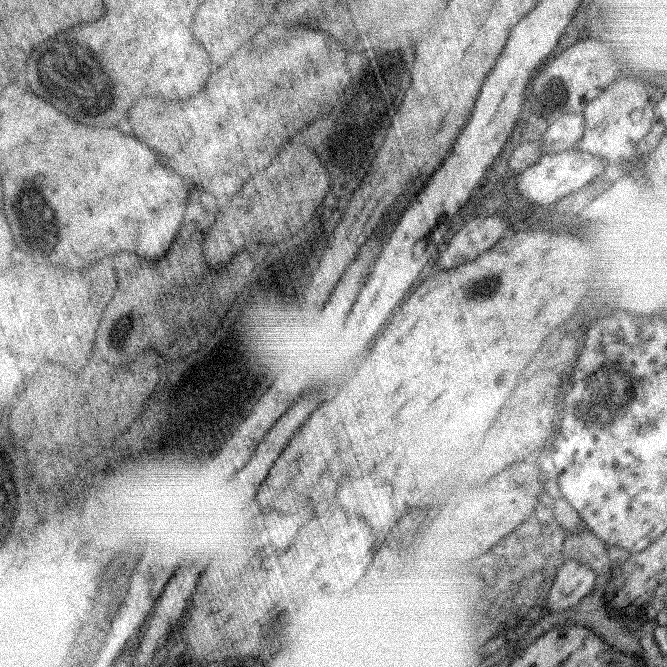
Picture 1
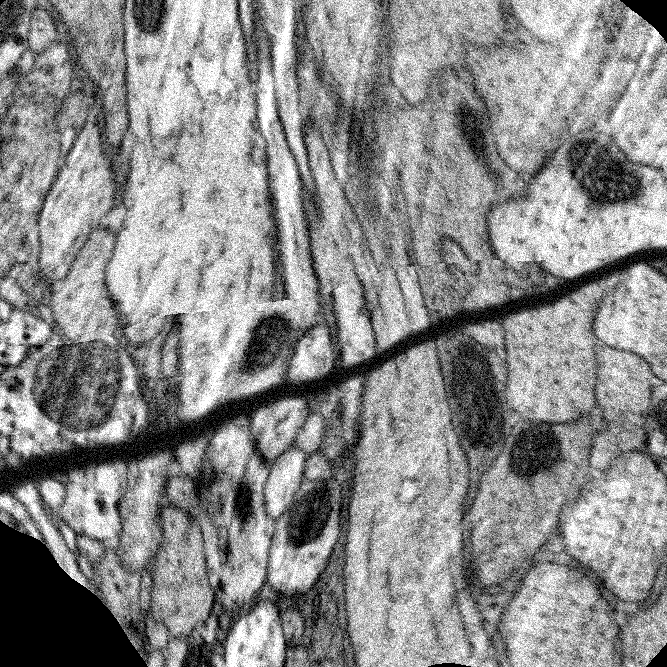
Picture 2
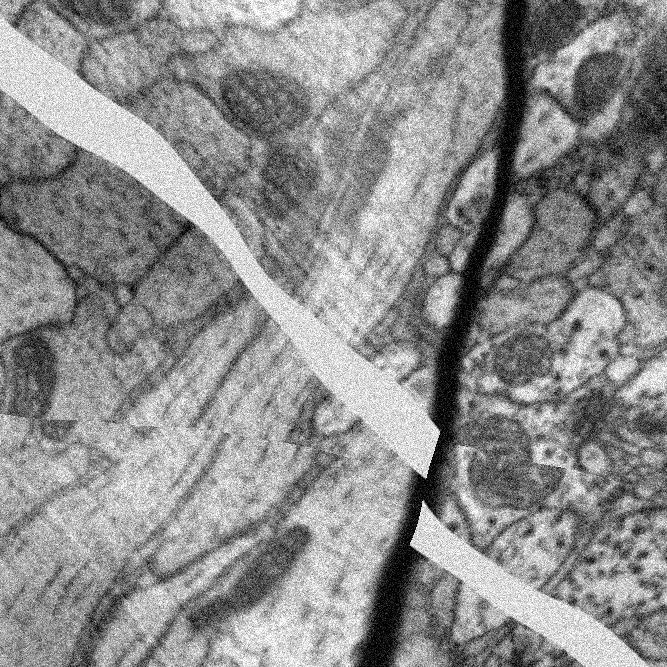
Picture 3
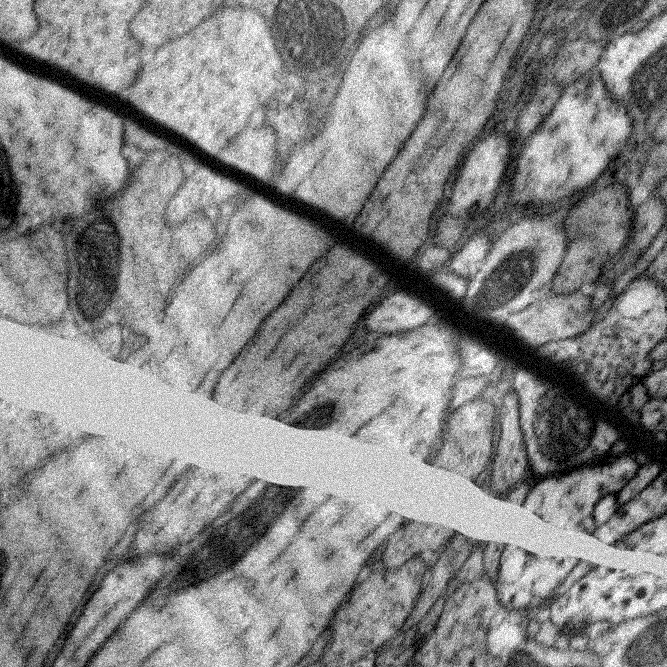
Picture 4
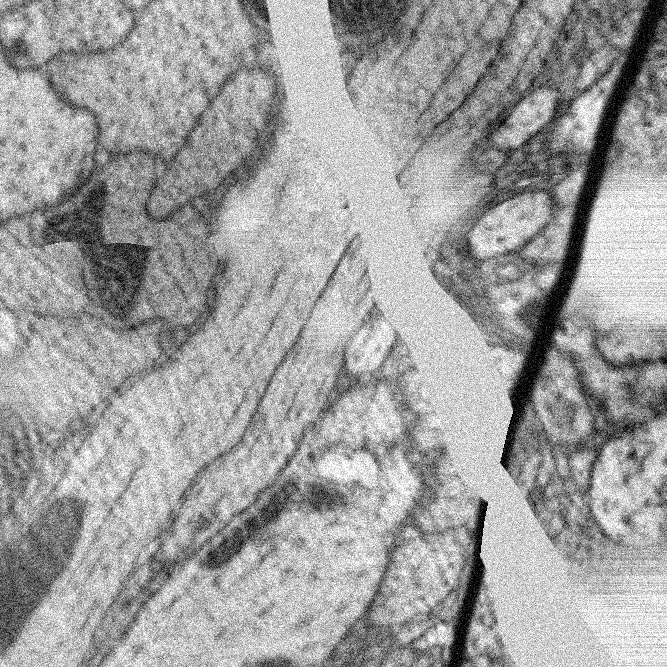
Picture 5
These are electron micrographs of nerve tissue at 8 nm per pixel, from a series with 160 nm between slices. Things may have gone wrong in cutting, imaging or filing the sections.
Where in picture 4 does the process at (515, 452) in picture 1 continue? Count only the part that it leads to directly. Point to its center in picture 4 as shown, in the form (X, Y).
(470, 437)

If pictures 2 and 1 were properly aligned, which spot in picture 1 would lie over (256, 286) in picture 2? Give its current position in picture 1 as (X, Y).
(411, 322)

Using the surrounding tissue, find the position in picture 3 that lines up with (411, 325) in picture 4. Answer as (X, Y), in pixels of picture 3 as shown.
(334, 445)

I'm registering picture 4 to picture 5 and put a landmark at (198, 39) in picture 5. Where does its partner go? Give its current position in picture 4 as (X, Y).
(220, 62)

